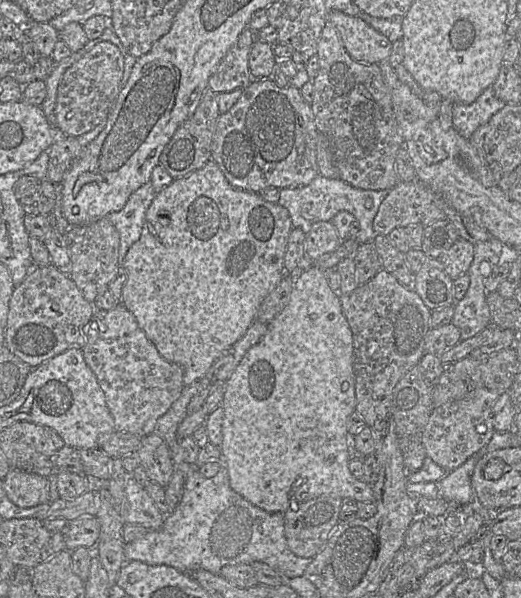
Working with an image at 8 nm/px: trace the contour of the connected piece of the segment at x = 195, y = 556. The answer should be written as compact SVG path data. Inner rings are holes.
M197 382L185 386L178 399L161 416L155 433L163 438L174 463L174 471L183 472L183 495L172 513L165 516L158 530L149 530L143 537L124 544L127 561L142 561L148 565L167 565L191 574L198 569L219 574L222 567L235 564L251 564L255 561L269 565L281 577L294 578L304 575L312 558L296 556L287 546L284 533L284 513L269 513L251 504L236 493L229 484L226 466L221 462L218 473L212 478L201 475L196 466L180 456L180 440L177 429L188 414L188 405L197 393Z

